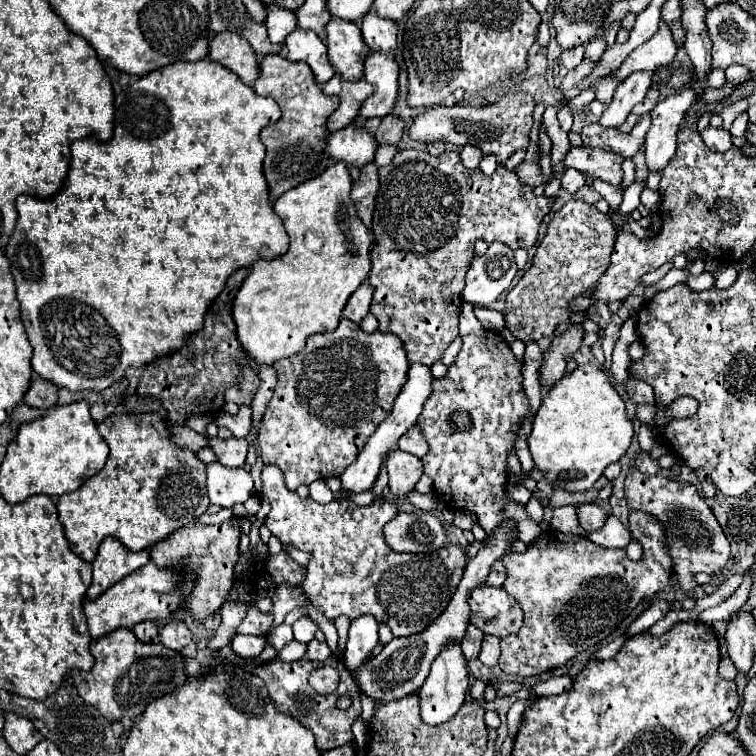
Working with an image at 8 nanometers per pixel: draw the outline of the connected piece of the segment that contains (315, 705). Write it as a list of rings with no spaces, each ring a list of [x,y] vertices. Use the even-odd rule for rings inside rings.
[[[331,656],[327,662],[327,666],[333,666],[341,680],[339,680],[339,688],[333,692],[333,694],[327,694],[327,696],[321,696],[317,694],[311,686],[309,686],[309,674],[319,666],[317,662],[307,662],[305,658],[301,658],[299,662],[279,662],[279,658],[275,658],[273,662],[267,662],[259,668],[253,668],[253,672],[263,678],[263,682],[267,684],[269,688],[269,696],[271,700],[275,702],[277,710],[299,720],[305,728],[309,728],[317,740],[317,748],[321,752],[325,750],[331,750],[331,748],[337,748],[337,746],[345,746],[345,744],[351,744],[353,742],[353,734],[351,734],[351,726],[353,726],[353,720],[359,716],[361,712],[361,700],[359,700],[359,688],[353,680],[353,676],[349,674],[349,670],[345,668],[345,664],[337,658],[337,656]],[[341,696],[349,696],[351,698],[351,706],[347,710],[339,710],[337,708],[337,700]]]

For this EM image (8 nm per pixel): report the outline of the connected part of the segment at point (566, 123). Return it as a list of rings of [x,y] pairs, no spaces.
[[[564,105],[557,113],[560,127],[563,131],[568,132],[573,124],[573,115],[570,108]]]

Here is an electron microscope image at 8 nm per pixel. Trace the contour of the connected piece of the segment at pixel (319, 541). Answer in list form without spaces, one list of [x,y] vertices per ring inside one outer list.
[[[263,466],[261,470],[261,492],[259,500],[267,500],[271,510],[265,518],[265,526],[273,536],[281,538],[283,544],[295,544],[299,550],[313,552],[313,558],[307,564],[307,578],[303,590],[311,598],[313,606],[327,616],[331,622],[345,614],[355,620],[363,614],[371,614],[377,622],[385,622],[393,636],[411,636],[425,630],[449,604],[451,596],[457,590],[457,584],[465,572],[467,552],[457,544],[447,544],[441,550],[431,554],[399,554],[391,550],[383,538],[383,526],[397,514],[395,502],[375,502],[369,506],[355,506],[351,500],[335,498],[329,504],[317,504],[313,498],[299,498],[297,492],[287,490],[283,482],[283,472],[277,466]]]

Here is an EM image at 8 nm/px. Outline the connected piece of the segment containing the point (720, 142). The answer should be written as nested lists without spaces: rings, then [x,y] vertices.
[[[705,128],[701,132],[703,136],[703,142],[711,148],[711,150],[717,150],[717,152],[727,152],[731,146],[733,146],[733,136],[729,134],[729,130],[723,130],[723,128]]]

